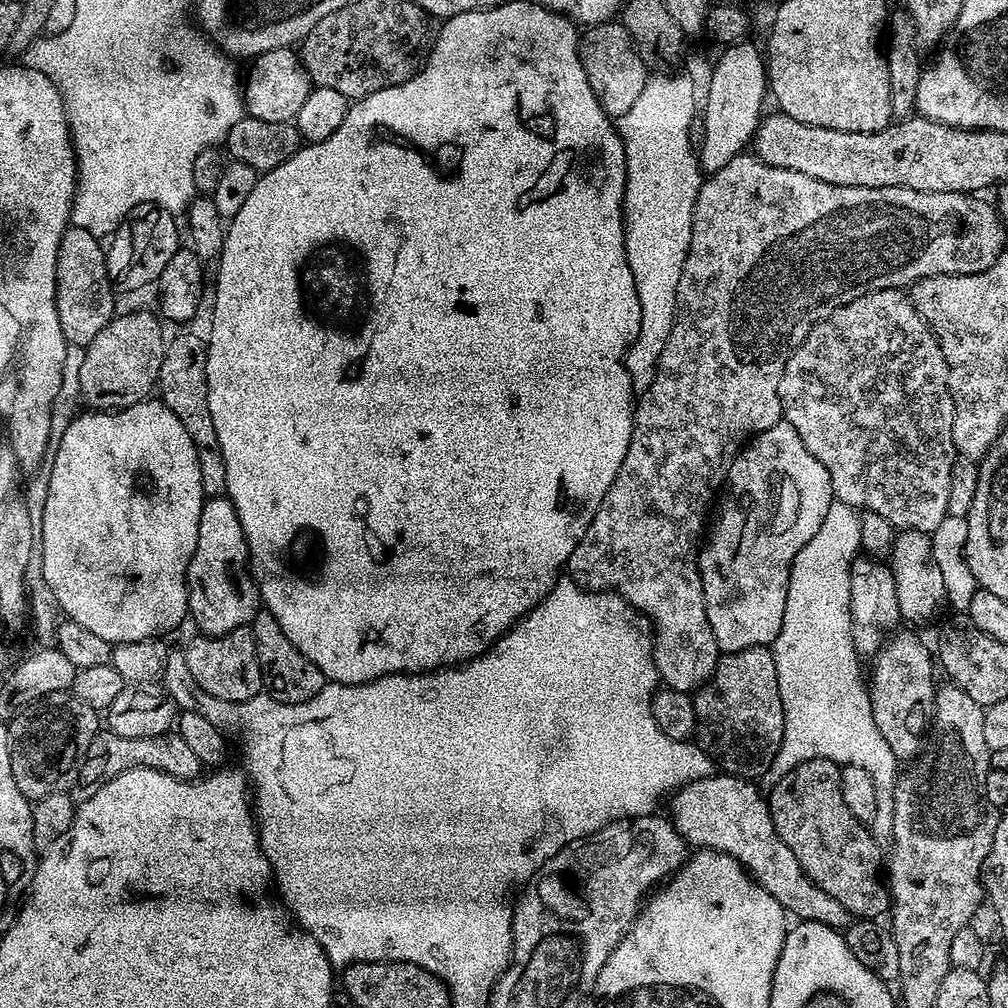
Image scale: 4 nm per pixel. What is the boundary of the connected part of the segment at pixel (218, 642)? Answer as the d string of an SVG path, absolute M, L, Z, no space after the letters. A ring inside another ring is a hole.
M247 627L235 628L232 632L227 632L221 636L197 635L197 640L192 640L188 648L183 649L186 658L186 667L190 669L190 675L194 677L194 682L206 690L214 698L224 700L228 704L241 704L250 698L261 695L265 691L262 670L258 666L258 654L254 650L254 638Z

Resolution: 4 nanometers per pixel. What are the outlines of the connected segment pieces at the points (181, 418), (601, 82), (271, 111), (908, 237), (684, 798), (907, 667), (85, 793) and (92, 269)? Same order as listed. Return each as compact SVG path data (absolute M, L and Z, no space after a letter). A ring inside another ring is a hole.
M188 330L177 331L180 333L173 340L171 337L165 343L158 381L158 396L162 403L176 415L178 422L186 426L186 434L190 434L190 442L194 442L205 497L223 496L226 492L226 462L218 446L218 434L214 434L214 418L210 418L208 383L206 382L208 345L203 335L195 336L192 332L184 331Z
M620 22L585 27L580 36L580 61L594 98L598 98L602 110L613 118L619 118L634 106L638 94L642 94L642 86L650 79L649 69L645 68L630 34Z
M292 48L266 50L251 61L252 69L248 72L248 81L243 81L242 97L247 115L262 118L262 122L295 121L302 102L313 90L313 83L304 69L303 59L295 56Z
M741 154L730 158L730 162L722 166L722 170L711 173L701 183L698 198L694 202L688 257L682 266L682 274L678 278L676 317L674 326L670 330L670 338L666 338L666 346L662 350L660 361L656 364L656 373L635 401L630 446L626 450L626 458L622 458L622 466L614 482L610 482L610 490L606 490L606 498L602 498L602 506L598 506L586 534L582 534L582 542L574 546L574 554L570 554L566 565L567 575L577 588L590 592L614 592L624 600L634 602L636 611L648 621L654 633L652 661L656 667L657 677L669 689L689 694L695 693L697 688L708 683L722 655L718 642L714 638L714 630L710 630L710 618L706 618L706 602L700 581L698 553L702 547L702 533L706 528L704 511L707 510L712 495L714 500L717 493L721 491L724 481L728 478L728 468L741 448L759 432L770 430L770 426L781 423L780 379L786 362L816 325L821 315L820 304L824 304L825 313L830 313L836 308L846 306L846 302L854 302L854 298L862 298L862 294L887 288L904 290L922 278L965 276L994 266L994 262L1006 248L1004 244L1006 228L1000 223L995 207L989 201L987 204L986 201L979 200L980 198L979 195L967 192L923 192L909 188L838 186L830 182L822 182L818 178L810 178L798 170L770 166L762 162L755 154Z
M713 774L681 784L671 793L670 819L681 840L700 850L725 852L748 872L760 887L765 888L797 921L813 920L837 930L848 927L850 917L842 902L834 902L804 873L794 850L782 842L772 821L765 793L743 776Z
M893 631L876 653L872 684L870 680L866 695L872 703L874 722L878 730L882 730L882 738L886 738L886 743L890 745L890 750L894 750L897 758L908 762L922 751L925 733L930 728L937 685L932 684L933 653L932 656L928 653L927 646L914 633L900 631Z
M101 730L97 732L94 742L90 742L84 760L80 763L80 779L74 785L75 799L82 801L90 798L95 789L110 782L118 774L135 768L158 770L179 780L196 780L202 772L198 754L194 754L194 750L190 750L186 743L186 738L182 738L175 731L146 738L122 738L122 734Z
M68 227L58 246L56 309L64 339L73 349L87 348L90 342L94 342L98 330L112 321L117 311L115 295L117 296L114 285L108 277L105 245L94 234L90 234L90 230Z

